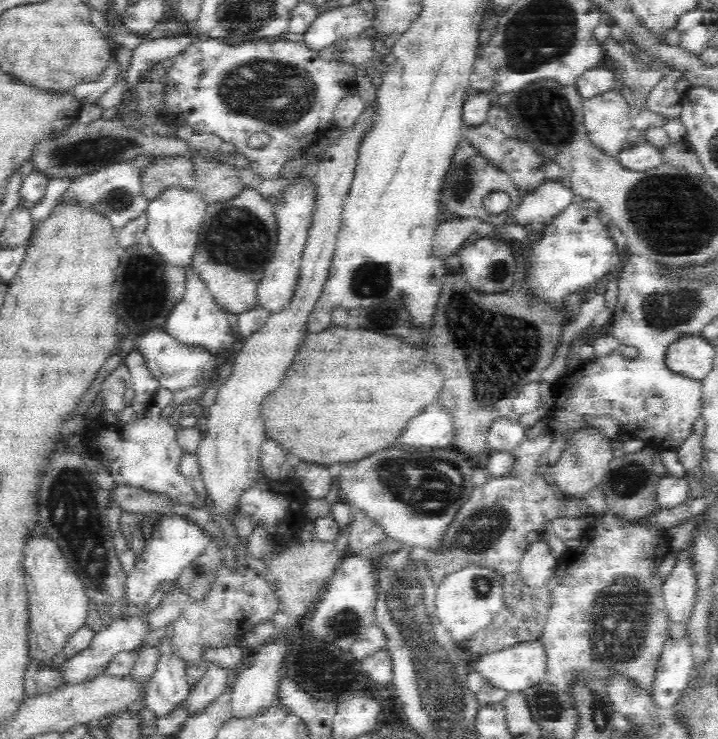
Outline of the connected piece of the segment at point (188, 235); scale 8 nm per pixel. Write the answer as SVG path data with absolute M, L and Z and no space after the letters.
M180 186L168 187L160 196L149 201L145 233L149 245L160 254L165 263L170 266L190 266L198 246L207 205L196 188L184 189Z

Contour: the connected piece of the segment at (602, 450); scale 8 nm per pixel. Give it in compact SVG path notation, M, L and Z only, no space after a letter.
M587 423L582 428L574 430L570 436L565 438L561 455L556 458L556 466L549 469L554 484L567 498L582 502L590 490L601 486L604 482L610 461L613 459L613 444L609 437L606 437L598 428L594 428L592 424Z

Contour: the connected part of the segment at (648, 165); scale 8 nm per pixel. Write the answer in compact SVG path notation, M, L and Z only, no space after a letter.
M647 141L644 144L628 146L617 160L624 169L644 172L662 166L664 153L661 148Z

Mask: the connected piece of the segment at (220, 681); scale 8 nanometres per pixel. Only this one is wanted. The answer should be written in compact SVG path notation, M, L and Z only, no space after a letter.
M209 663L206 672L201 676L198 684L190 689L190 694L185 700L188 717L202 712L220 696L231 683L233 672L216 663Z

